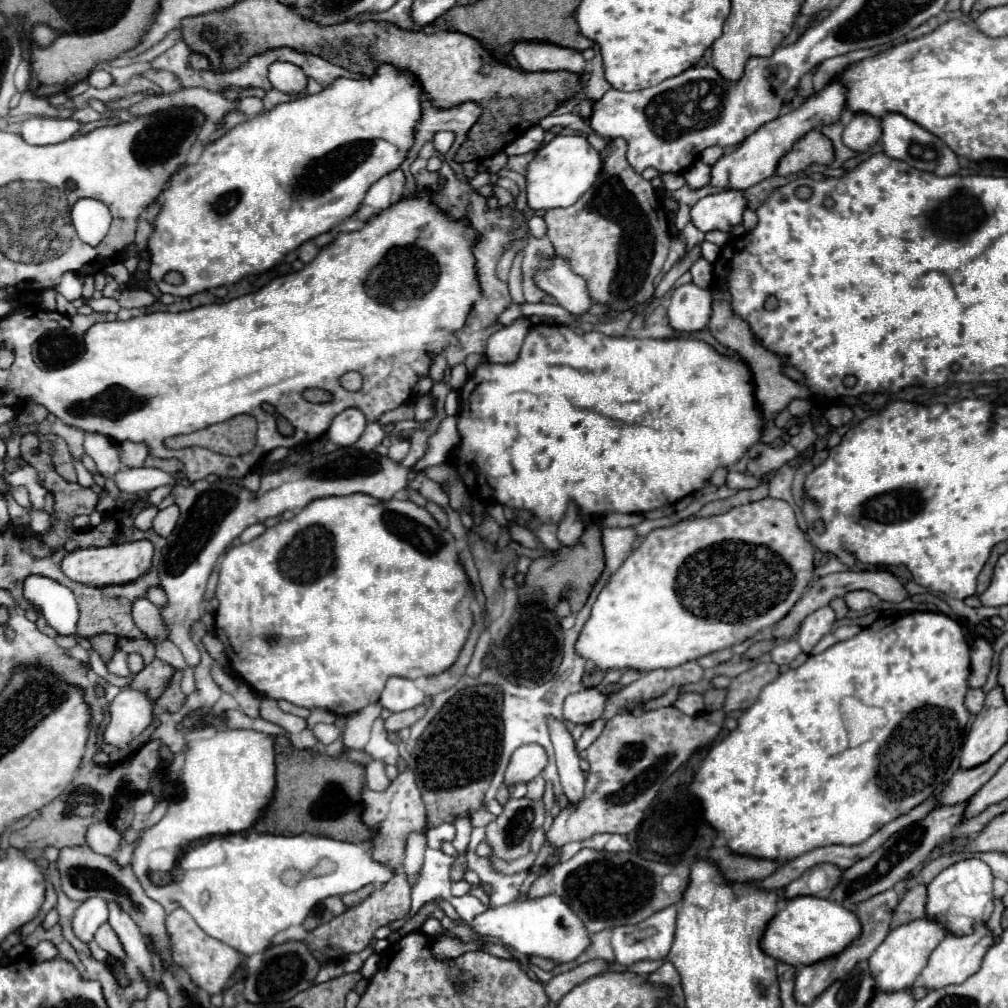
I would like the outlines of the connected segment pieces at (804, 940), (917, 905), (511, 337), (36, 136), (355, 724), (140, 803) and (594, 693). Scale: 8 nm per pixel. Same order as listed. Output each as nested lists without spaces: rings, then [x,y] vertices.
[[[800,896],[800,898],[786,900],[784,908],[768,922],[760,938],[760,948],[768,956],[780,962],[786,962],[792,966],[798,966],[798,964],[808,966],[812,962],[820,962],[838,954],[840,950],[844,950],[844,946],[856,940],[858,934],[860,934],[860,922],[850,910],[826,898]]]
[[[914,884],[912,888],[908,888],[908,892],[900,900],[898,908],[894,910],[892,928],[912,922],[916,918],[924,918],[924,916],[926,916],[926,886]]]
[[[518,318],[514,324],[494,332],[488,338],[486,360],[496,362],[496,364],[514,362],[518,358],[518,354],[520,354],[520,346],[522,346],[528,330],[530,330],[530,320]]]
[[[28,118],[22,122],[20,136],[34,146],[58,144],[72,138],[80,130],[78,120],[58,120],[58,118]]]
[[[368,704],[364,710],[352,714],[346,722],[344,728],[344,744],[348,750],[362,750],[370,738],[370,728],[372,722],[380,716],[382,706],[376,704]]]
[[[144,792],[144,794],[140,794],[140,796],[134,800],[134,812],[136,812],[136,814],[150,814],[152,808],[154,808],[154,804],[156,804],[154,796],[152,796],[150,792]]]
[[[598,686],[570,694],[564,700],[564,718],[574,724],[590,724],[602,716],[606,700],[608,696]]]

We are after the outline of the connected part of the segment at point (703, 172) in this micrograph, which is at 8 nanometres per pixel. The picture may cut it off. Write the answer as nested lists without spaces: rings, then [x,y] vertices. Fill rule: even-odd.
[[[696,162],[692,164],[686,172],[684,172],[684,178],[686,178],[686,186],[690,186],[692,190],[698,190],[698,188],[704,188],[710,184],[710,166],[704,164],[704,162]]]

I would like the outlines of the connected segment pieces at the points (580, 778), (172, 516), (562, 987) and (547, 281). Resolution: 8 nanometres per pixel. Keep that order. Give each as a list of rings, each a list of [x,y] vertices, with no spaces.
[[[546,718],[546,722],[548,722],[550,740],[554,744],[554,754],[556,754],[562,790],[570,802],[580,802],[584,796],[584,772],[578,766],[580,752],[576,748],[576,740],[566,730],[562,720]]]
[[[176,504],[160,510],[158,516],[154,518],[154,530],[156,530],[160,536],[166,538],[166,536],[174,530],[174,526],[176,526],[176,522],[178,522],[178,516],[180,516],[180,508],[178,508]]]
[[[606,960],[584,962],[584,964],[576,966],[576,968],[570,970],[570,972],[564,972],[564,974],[554,976],[550,982],[544,984],[544,990],[546,990],[546,994],[548,994],[550,1000],[560,1002],[560,998],[562,998],[564,994],[568,994],[574,986],[582,984],[584,980],[588,980],[588,978],[592,978],[592,976],[596,976],[596,974],[602,974],[608,966],[610,966],[610,962],[606,962]]]
[[[554,256],[552,266],[536,274],[536,284],[572,314],[584,314],[590,310],[586,280],[576,276],[564,258]]]

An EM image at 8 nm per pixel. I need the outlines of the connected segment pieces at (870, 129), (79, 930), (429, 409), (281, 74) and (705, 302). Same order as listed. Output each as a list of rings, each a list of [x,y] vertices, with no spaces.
[[[858,112],[844,126],[844,144],[856,152],[866,152],[872,144],[880,140],[880,118]]]
[[[88,898],[74,914],[72,928],[82,942],[90,942],[100,924],[108,920],[108,904],[104,898]]]
[[[422,394],[418,396],[416,400],[416,406],[414,406],[414,420],[416,422],[426,422],[430,418],[436,416],[436,408],[434,408],[434,400],[430,394]]]
[[[272,62],[268,66],[268,78],[274,88],[288,94],[300,94],[306,88],[306,74],[292,62]]]
[[[690,282],[672,292],[668,318],[674,330],[678,332],[702,330],[710,320],[710,312],[712,312],[710,290],[704,290]]]

